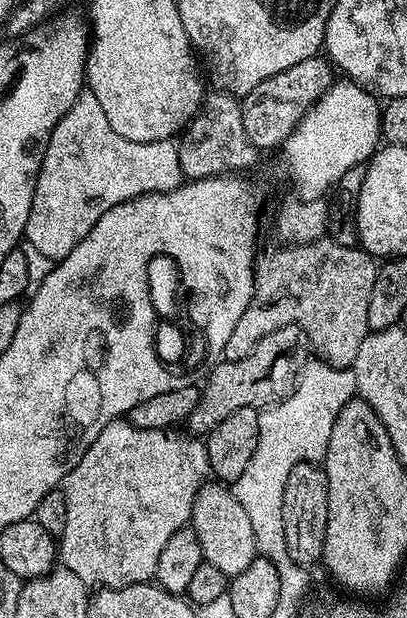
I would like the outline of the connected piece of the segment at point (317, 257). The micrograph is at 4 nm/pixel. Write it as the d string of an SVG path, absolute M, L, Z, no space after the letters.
M331 237L319 239L316 243L301 243L299 245L276 245L273 251L261 250L256 256L256 276L254 277L254 285L252 286L252 300L250 305L240 317L238 323L234 325L234 333L230 333L229 339L226 341L226 349L223 353L223 358L227 362L242 361L242 357L246 357L254 349L254 345L262 337L266 337L270 333L274 333L274 329L282 329L283 327L299 327L303 338L310 346L316 350L315 358L323 361L331 367L351 368L353 361L358 357L358 345L362 345L362 341L370 334L368 330L368 322L366 321L366 312L370 306L370 289L374 289L374 277L378 263L373 256L359 246L353 245L347 247L336 242Z

